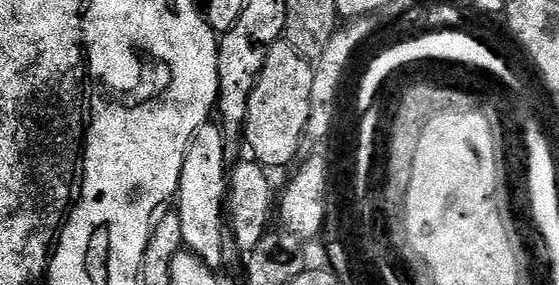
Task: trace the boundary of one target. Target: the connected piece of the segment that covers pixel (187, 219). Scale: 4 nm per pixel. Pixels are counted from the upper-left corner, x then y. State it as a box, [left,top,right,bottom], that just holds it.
[175,121,227,268]

